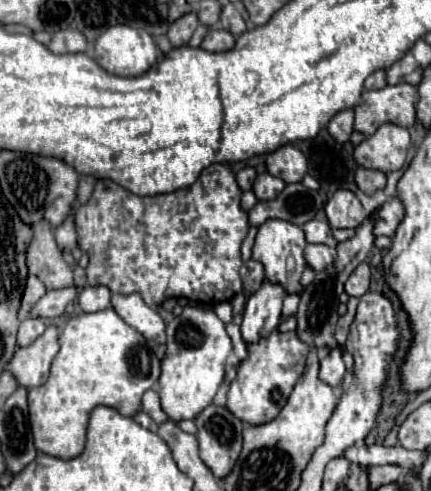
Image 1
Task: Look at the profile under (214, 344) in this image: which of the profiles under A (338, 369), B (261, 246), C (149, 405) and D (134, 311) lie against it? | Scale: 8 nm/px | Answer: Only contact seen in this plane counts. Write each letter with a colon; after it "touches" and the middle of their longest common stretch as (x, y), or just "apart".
A: apart
B: apart
C: touches (160, 403)
D: touches (165, 334)

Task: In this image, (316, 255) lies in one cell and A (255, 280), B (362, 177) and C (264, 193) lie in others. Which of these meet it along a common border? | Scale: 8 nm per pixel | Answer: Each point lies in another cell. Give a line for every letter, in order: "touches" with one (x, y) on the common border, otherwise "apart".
A: apart
B: apart
C: apart

